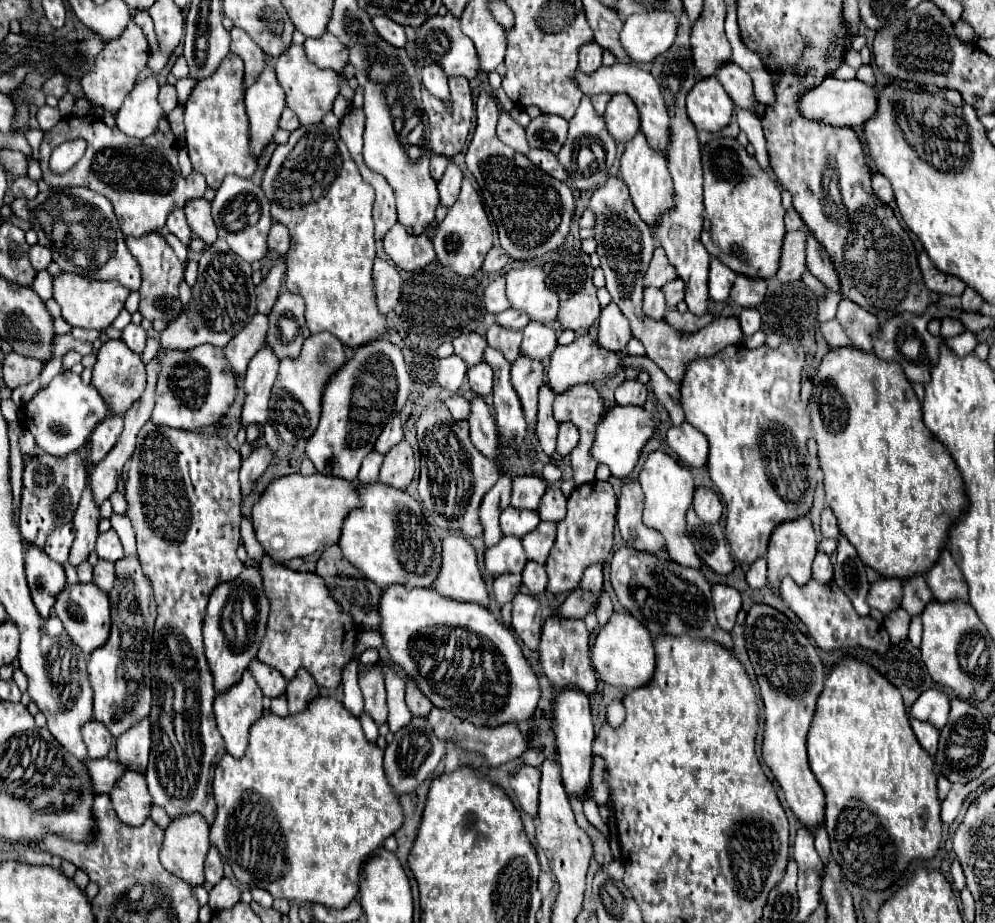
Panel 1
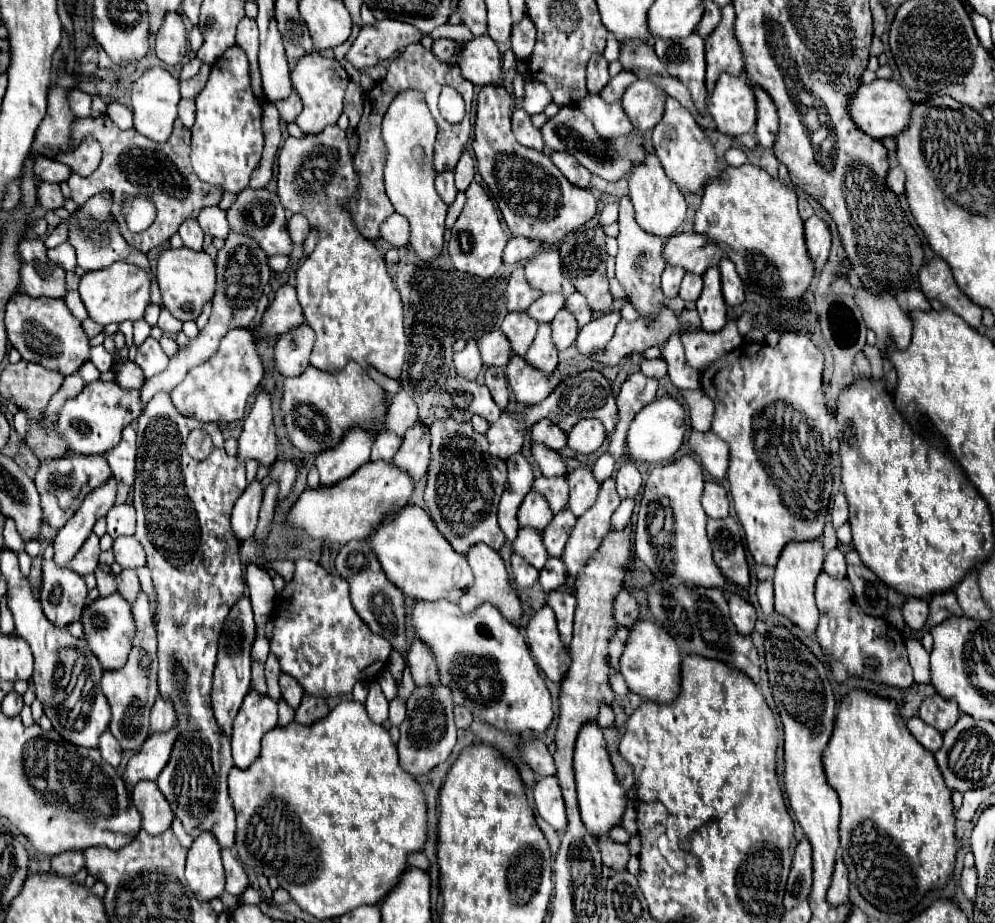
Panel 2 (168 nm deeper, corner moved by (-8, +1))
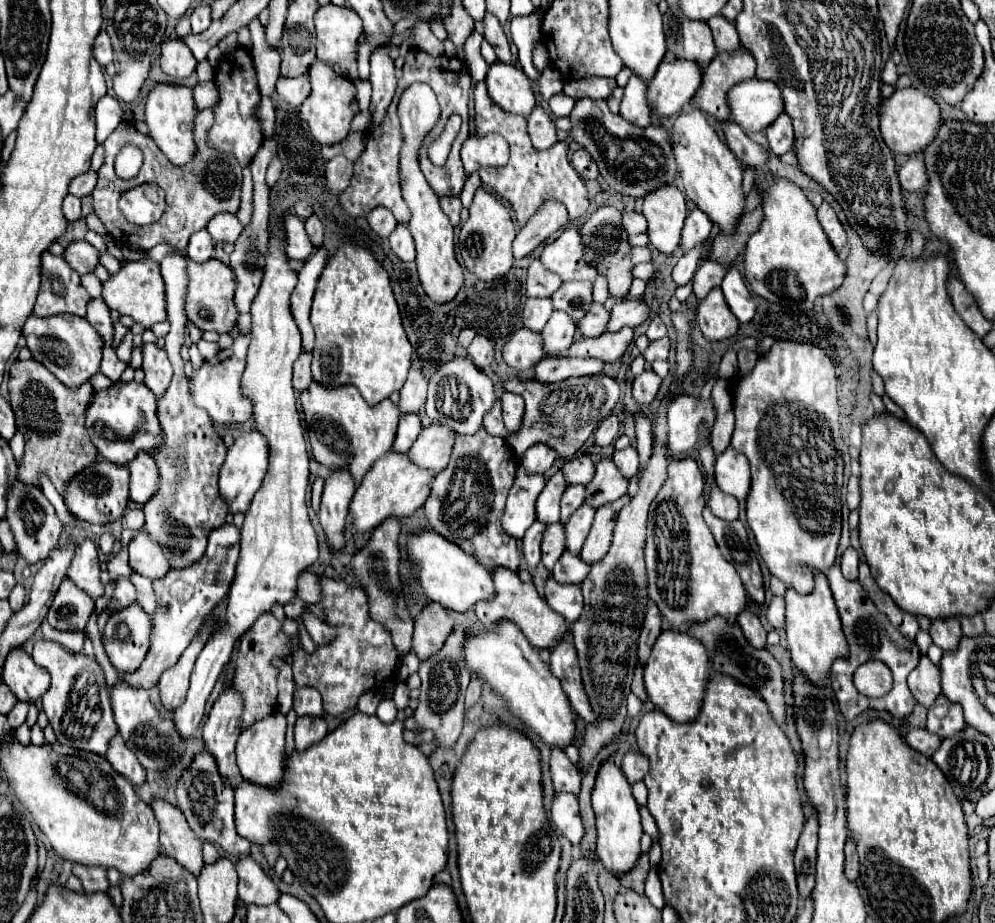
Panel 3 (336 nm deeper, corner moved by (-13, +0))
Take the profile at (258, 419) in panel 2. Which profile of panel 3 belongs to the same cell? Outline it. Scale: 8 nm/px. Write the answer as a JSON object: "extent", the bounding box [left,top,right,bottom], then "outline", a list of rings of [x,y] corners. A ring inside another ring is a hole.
{"extent":[219,434,267,514],"outline":[[[245,434],[243,438],[235,438],[233,444],[227,448],[225,462],[219,472],[219,494],[227,504],[229,514],[237,512],[247,512],[249,504],[259,490],[263,476],[267,472],[267,442],[259,438],[259,434]]]}

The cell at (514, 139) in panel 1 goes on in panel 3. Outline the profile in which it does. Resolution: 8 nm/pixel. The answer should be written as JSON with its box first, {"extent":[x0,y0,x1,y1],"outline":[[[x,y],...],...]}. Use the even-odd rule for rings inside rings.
{"extent":[527,106,559,148],"outline":[[[535,106],[527,122],[529,122],[529,136],[535,148],[551,148],[559,140],[551,114],[545,112],[541,106]]]}

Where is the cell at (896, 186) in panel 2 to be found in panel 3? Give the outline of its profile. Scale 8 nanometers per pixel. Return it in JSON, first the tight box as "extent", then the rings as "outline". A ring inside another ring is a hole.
{"extent":[899,156,927,192],"outline":[[[915,156],[915,158],[909,158],[901,170],[899,170],[899,182],[901,182],[901,188],[905,192],[913,192],[913,190],[923,190],[927,186],[927,168],[925,168],[925,160],[923,156]]]}

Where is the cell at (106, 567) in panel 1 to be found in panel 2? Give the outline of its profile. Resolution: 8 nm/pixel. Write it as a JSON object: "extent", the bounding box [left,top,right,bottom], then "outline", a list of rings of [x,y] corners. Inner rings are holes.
{"extent":[114,569,140,603],"outline":[[[122,569],[120,573],[114,575],[116,579],[116,585],[118,585],[118,593],[130,603],[134,601],[134,597],[138,595],[138,589],[140,589],[140,583],[138,583],[138,575],[134,569]]]}

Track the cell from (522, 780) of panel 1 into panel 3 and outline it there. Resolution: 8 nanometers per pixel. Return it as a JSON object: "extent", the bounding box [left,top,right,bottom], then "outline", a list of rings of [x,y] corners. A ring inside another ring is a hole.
{"extent":[551,794,585,846],"outline":[[[557,794],[555,800],[553,800],[551,818],[553,818],[553,824],[561,830],[561,834],[573,846],[579,844],[581,838],[585,836],[585,828],[583,828],[583,822],[581,822],[577,796],[573,796],[573,794]]]}

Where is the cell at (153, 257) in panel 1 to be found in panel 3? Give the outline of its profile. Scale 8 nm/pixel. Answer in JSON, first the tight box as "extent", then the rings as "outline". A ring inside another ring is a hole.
{"extent":[187,260,239,334],"outline":[[[187,260],[189,286],[187,286],[187,318],[201,330],[213,330],[217,334],[229,334],[239,318],[233,304],[235,280],[229,266],[219,260],[207,260],[203,264]]]}

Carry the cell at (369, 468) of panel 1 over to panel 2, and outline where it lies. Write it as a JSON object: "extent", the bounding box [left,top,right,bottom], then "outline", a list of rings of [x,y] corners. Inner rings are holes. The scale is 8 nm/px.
{"extent":[370,431,402,461],"outline":[[[382,431],[380,437],[378,437],[376,443],[374,443],[370,461],[392,461],[392,457],[394,457],[394,453],[398,451],[398,445],[400,445],[400,443],[402,443],[402,439],[394,437],[394,433]]]}

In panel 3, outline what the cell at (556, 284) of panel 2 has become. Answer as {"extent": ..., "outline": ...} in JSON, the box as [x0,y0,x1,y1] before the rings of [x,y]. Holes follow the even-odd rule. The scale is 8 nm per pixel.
{"extent":[541,226,597,282],"outline":[[[571,226],[561,236],[547,244],[541,252],[543,266],[567,280],[589,280],[593,282],[597,276],[595,264],[585,260],[585,244],[581,240],[579,228]]]}

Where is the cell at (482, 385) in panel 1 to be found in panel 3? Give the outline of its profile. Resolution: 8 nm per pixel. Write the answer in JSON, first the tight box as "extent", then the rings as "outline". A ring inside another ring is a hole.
{"extent":[503,392,523,432],"outline":[[[505,392],[503,398],[503,420],[509,432],[517,432],[521,428],[521,420],[523,420],[523,398],[511,392]]]}

